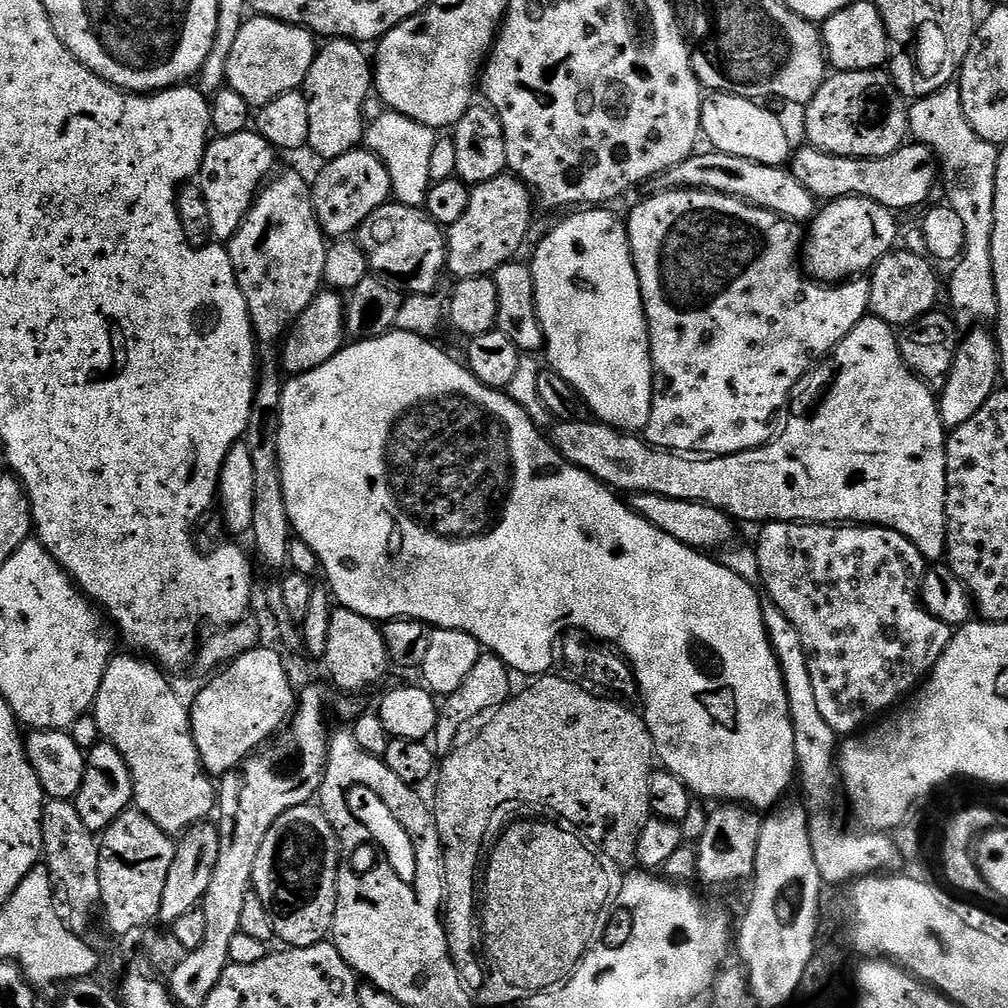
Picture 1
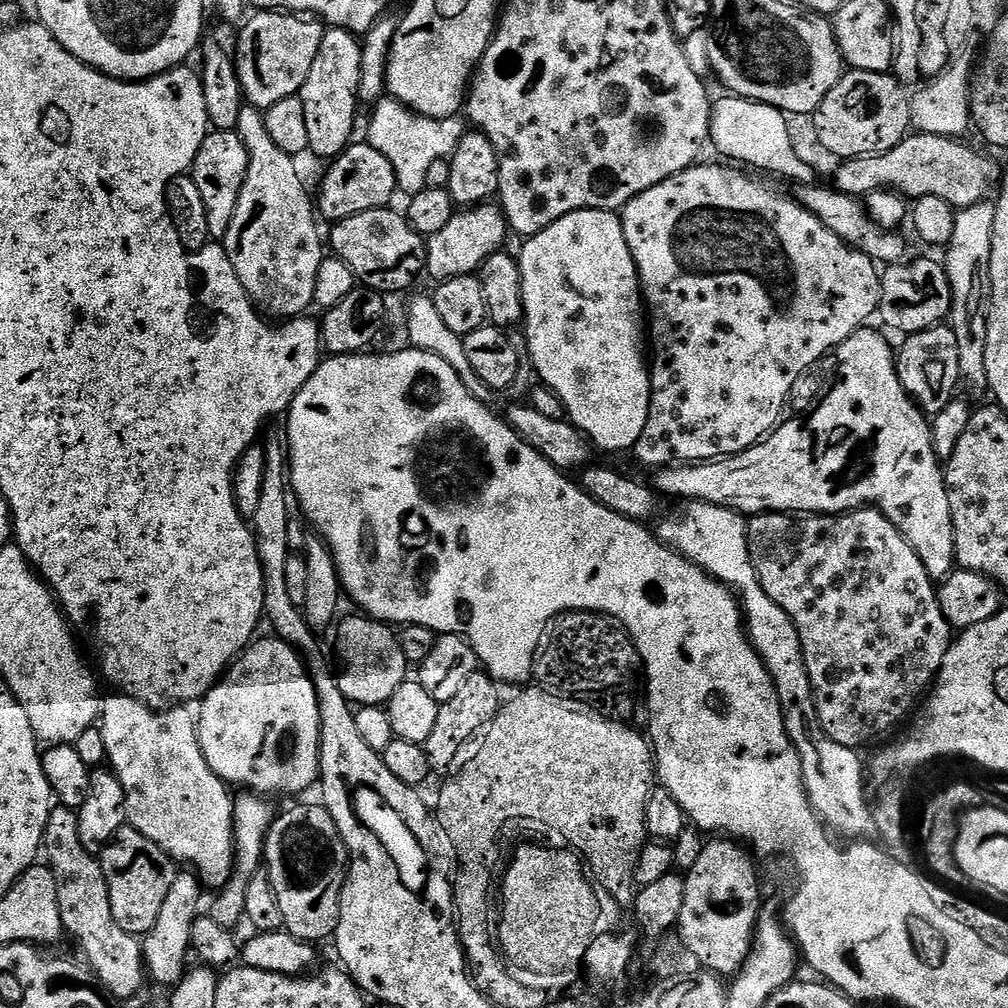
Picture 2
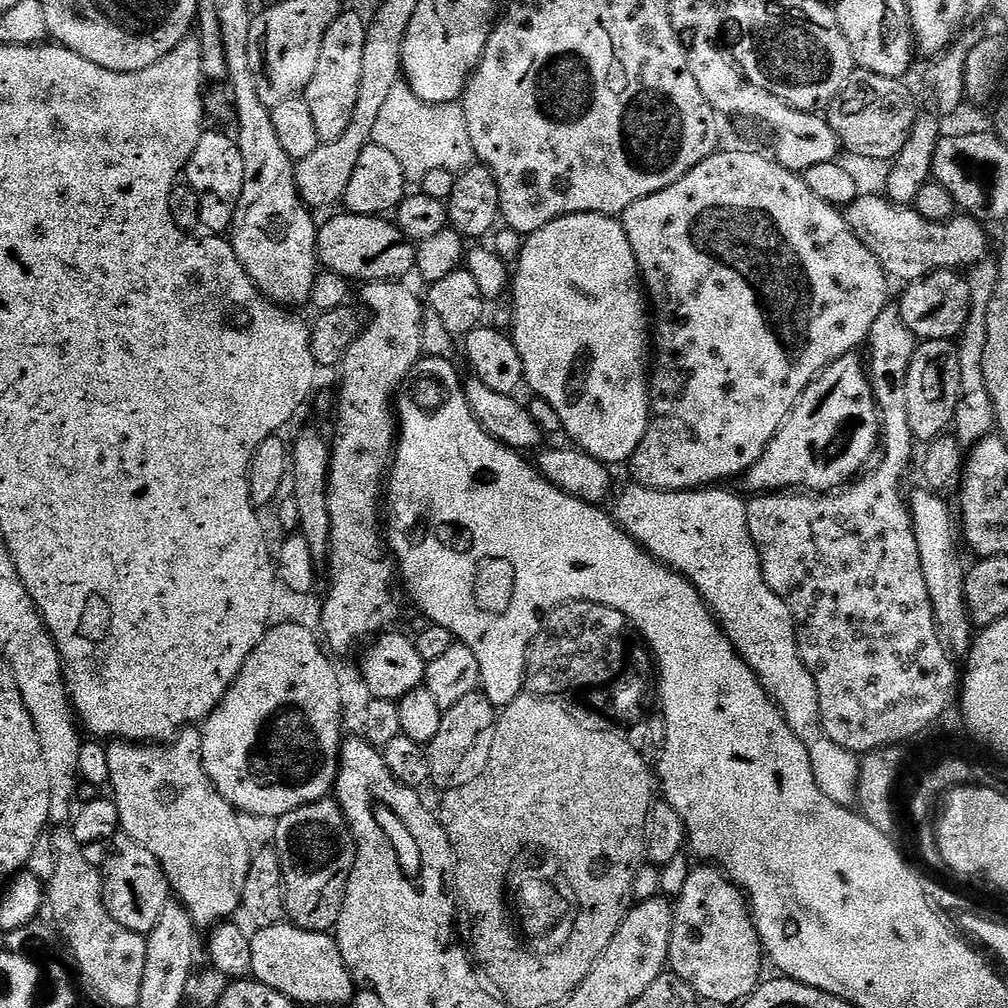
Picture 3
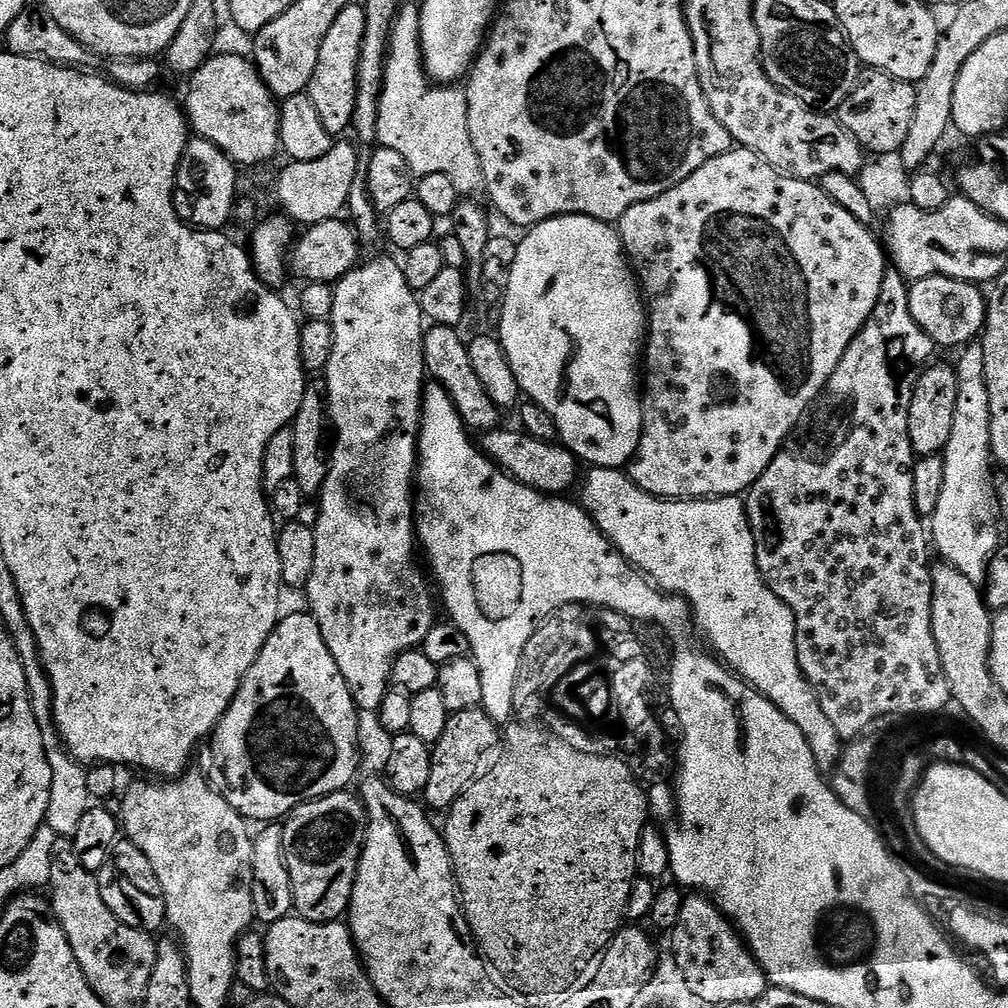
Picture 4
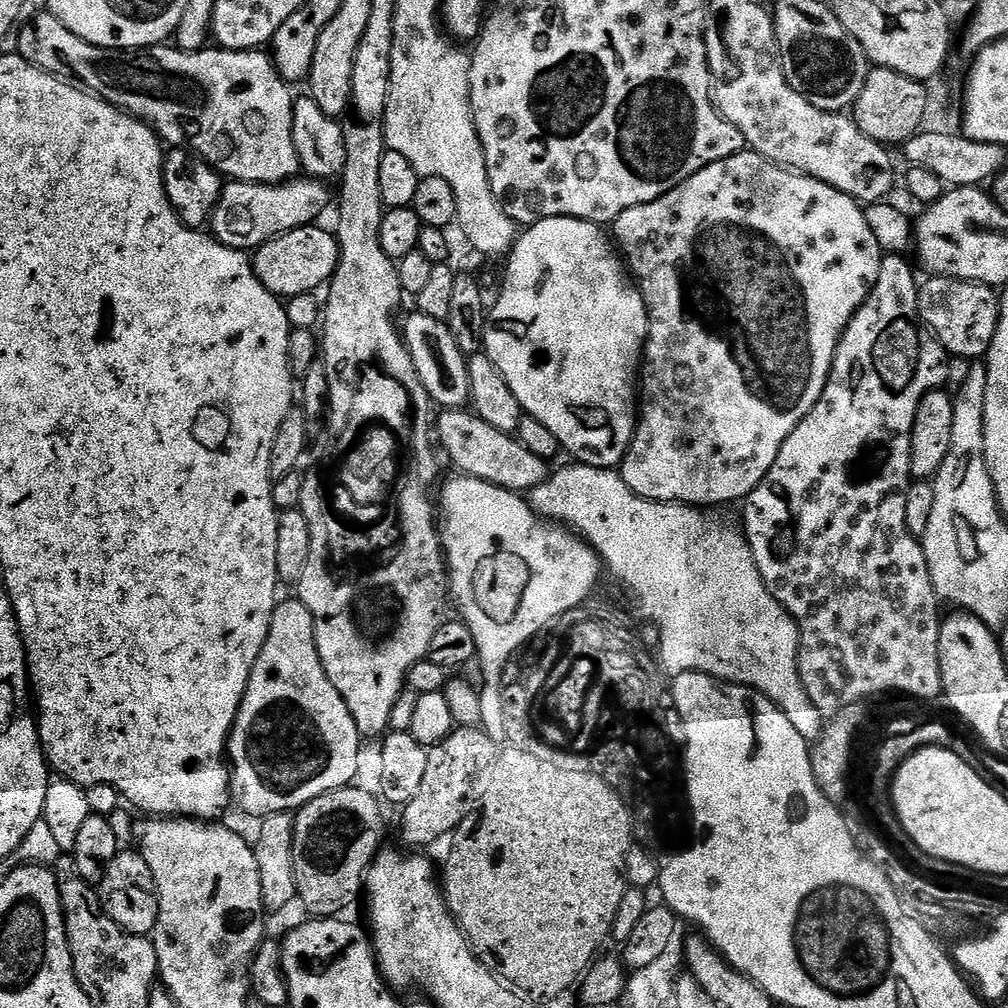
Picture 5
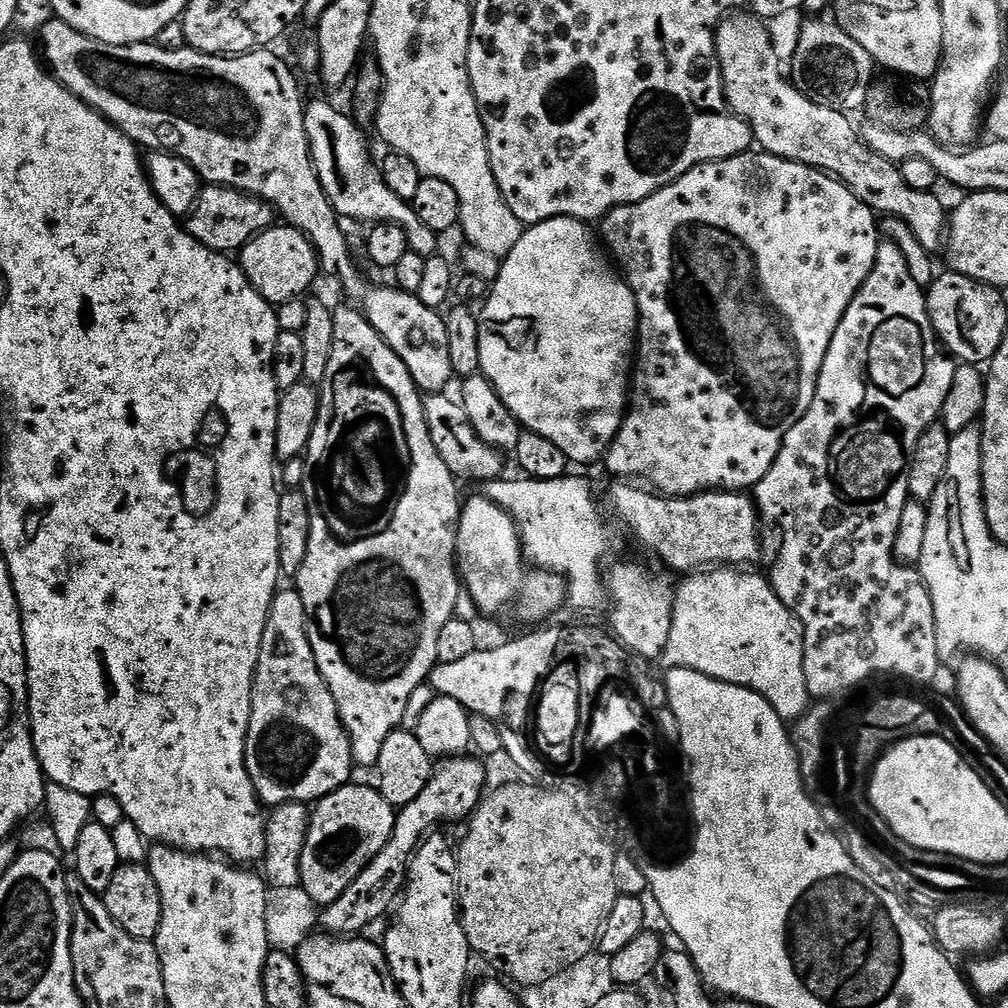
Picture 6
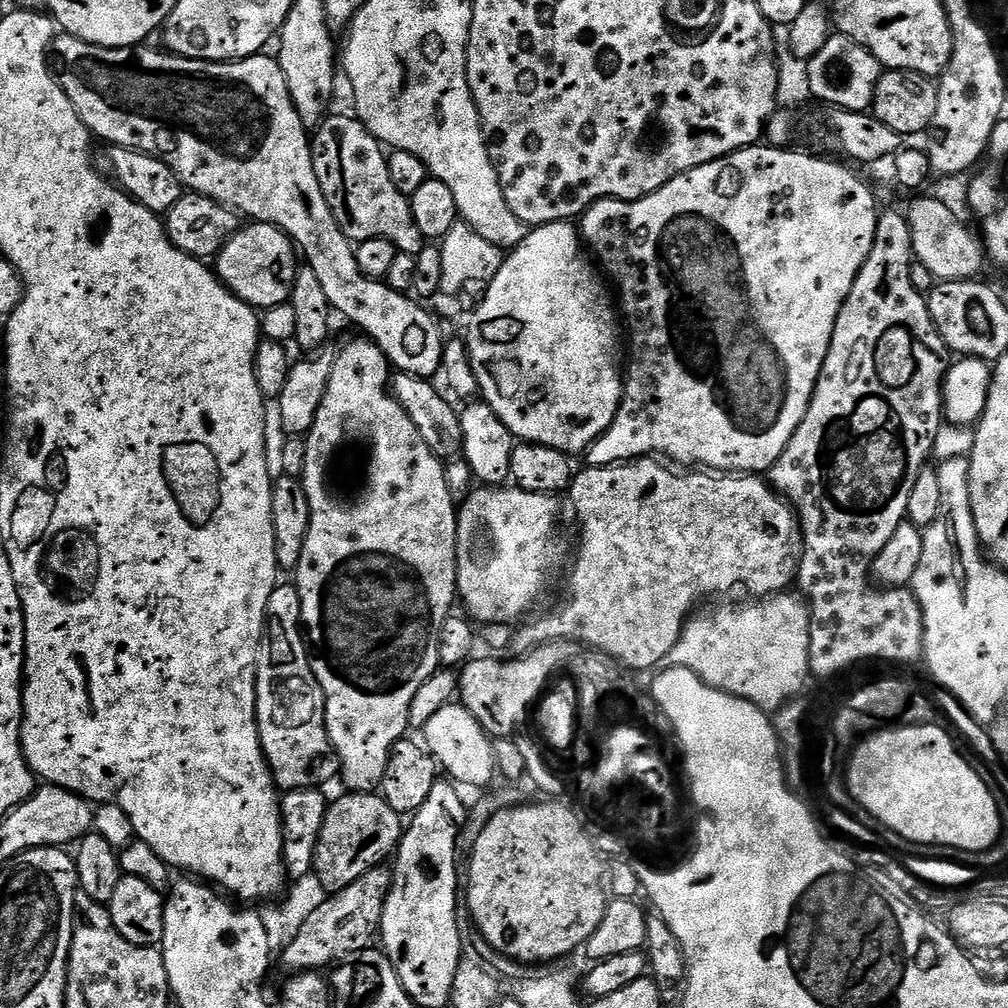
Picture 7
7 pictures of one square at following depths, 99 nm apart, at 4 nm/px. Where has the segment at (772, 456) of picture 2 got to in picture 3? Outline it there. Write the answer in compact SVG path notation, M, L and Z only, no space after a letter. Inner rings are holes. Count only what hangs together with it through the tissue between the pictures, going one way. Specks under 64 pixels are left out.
M856 352L846 353L826 365L810 386L806 386L788 421L768 443L762 458L748 469L749 493L764 494L769 490L835 492L861 475L865 465L877 455L882 425L881 411L872 395L869 369L858 357ZM920 486L916 493L910 496L910 511L912 513L912 529L918 542L918 558L922 562L922 574L926 578L926 590L930 593L930 606L934 606L936 626L940 630L940 639L957 657L967 657L974 639L974 625L964 593L964 573L966 564L960 561L960 552L956 549L958 532L952 529L954 512L944 505L943 495L937 494L927 487Z

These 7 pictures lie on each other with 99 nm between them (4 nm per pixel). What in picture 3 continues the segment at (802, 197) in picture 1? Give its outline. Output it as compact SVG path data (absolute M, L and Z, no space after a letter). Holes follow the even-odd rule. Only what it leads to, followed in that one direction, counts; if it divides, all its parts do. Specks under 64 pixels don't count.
M860 194L842 213L850 230L854 230L854 234L867 246L870 254L878 258L878 262L893 281L911 282L932 272L967 270L987 259L990 254L988 232L984 229L987 227L967 214L957 214L945 224L930 222L922 218L915 207L894 204L880 194Z

